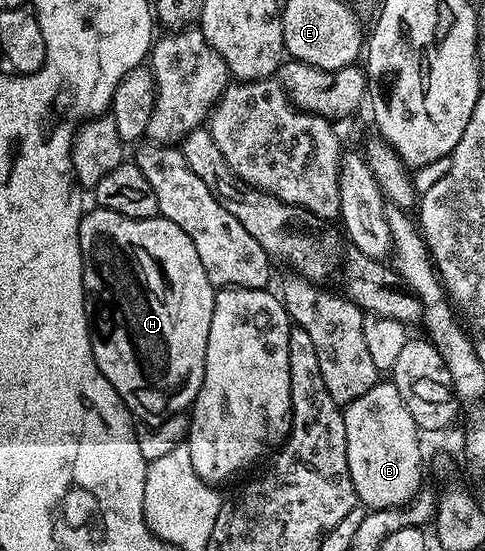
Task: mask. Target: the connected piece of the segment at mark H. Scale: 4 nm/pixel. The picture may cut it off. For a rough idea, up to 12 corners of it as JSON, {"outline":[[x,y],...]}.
{"outline":[[90,208],[95,362],[138,421],[192,409],[215,286],[175,222]]}

